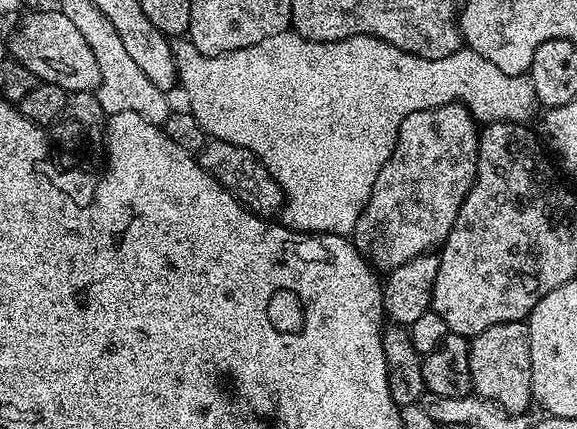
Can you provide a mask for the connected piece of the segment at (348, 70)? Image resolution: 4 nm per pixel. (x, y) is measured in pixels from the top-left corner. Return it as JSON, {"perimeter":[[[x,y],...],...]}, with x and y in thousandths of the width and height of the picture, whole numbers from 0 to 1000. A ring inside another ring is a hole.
{"perimeter":[[[496,72],[484,82],[470,82],[470,91],[456,91],[456,100],[442,100],[435,110],[421,110],[414,119],[399,124],[381,124],[371,133],[352,128],[334,107],[334,98],[326,91],[314,91],[300,105],[300,128],[307,135],[307,177],[312,205],[321,205],[321,226],[328,233],[324,254],[334,266],[338,277],[348,289],[350,305],[371,329],[392,329],[407,333],[428,352],[435,352],[452,373],[456,389],[484,427],[484,436],[494,457],[494,473],[485,490],[484,506],[494,527],[510,534],[515,543],[572,543],[589,552],[605,552],[612,541],[615,520],[622,520],[622,501],[640,471],[643,436],[650,436],[650,417],[657,417],[657,399],[678,371],[678,352],[688,331],[688,308],[705,277],[719,259],[735,254],[752,254],[763,245],[783,245],[797,240],[813,256],[815,268],[830,287],[851,282],[894,282],[898,287],[922,284],[922,273],[934,256],[934,238],[927,221],[927,203],[919,193],[915,177],[879,175],[851,147],[851,138],[837,138],[825,119],[811,110],[789,117],[769,138],[733,138],[726,128],[712,128],[678,100],[671,100],[655,86],[638,86],[622,82],[620,86],[603,86],[593,96],[541,96],[525,91],[516,77]]]}

